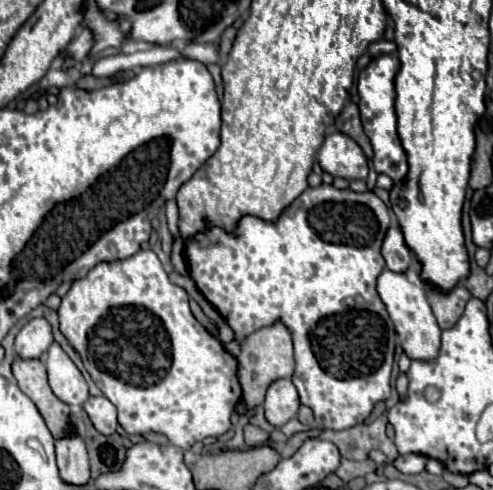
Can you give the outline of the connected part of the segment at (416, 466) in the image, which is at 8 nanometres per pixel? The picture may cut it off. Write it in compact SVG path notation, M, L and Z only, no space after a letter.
M404 454L392 460L392 466L398 468L402 474L420 474L426 470L426 456L422 454Z

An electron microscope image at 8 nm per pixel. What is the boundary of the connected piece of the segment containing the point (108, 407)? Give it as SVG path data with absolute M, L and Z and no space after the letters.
M90 396L86 402L84 402L84 410L88 414L88 418L92 420L94 428L104 434L104 436L110 436L116 432L118 428L118 422L116 422L116 408L114 404L104 398L104 396Z

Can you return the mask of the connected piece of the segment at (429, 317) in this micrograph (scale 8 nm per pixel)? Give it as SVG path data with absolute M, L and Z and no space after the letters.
M384 270L378 276L378 294L382 302L388 308L388 314L396 326L396 334L400 338L400 346L406 352L410 360L422 360L432 362L438 358L440 350L440 326L430 310L426 290L422 286L414 286L408 282L404 274L394 274L390 270Z

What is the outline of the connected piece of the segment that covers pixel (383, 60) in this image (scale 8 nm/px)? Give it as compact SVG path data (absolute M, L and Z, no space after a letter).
M384 54L374 58L358 76L358 94L360 94L360 116L364 132L368 134L374 148L374 168L380 174L388 174L394 182L400 182L406 176L406 154L400 146L396 134L396 112L394 112L394 76L400 68L400 60L396 54Z

